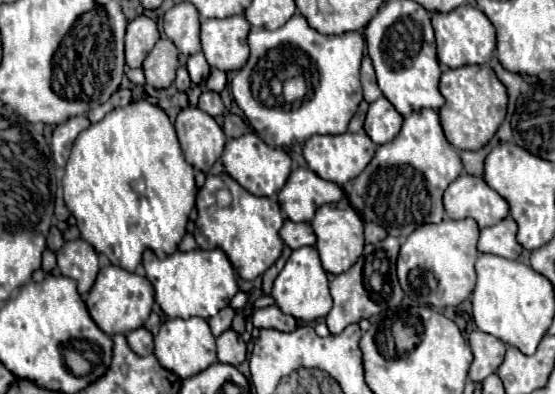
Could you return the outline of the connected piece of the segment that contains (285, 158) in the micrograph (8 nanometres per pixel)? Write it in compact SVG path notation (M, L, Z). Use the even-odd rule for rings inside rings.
M245 133L237 139L231 139L225 143L225 151L221 155L221 161L225 165L225 171L249 193L259 197L273 197L281 191L285 185L289 173L291 173L291 157L283 149L269 147L263 139L259 139L255 133Z

